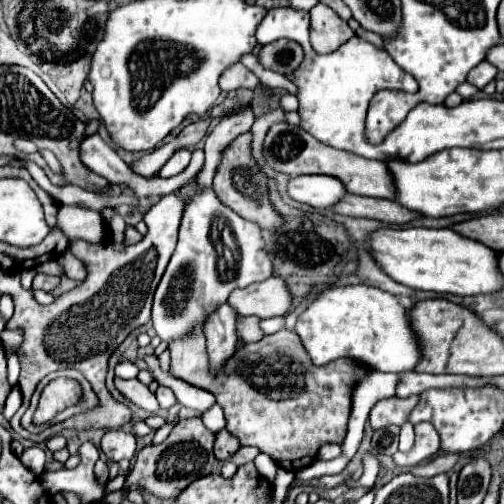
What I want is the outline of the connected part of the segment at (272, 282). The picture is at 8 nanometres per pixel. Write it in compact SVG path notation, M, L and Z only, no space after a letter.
M269 277L261 283L251 283L249 287L235 289L229 295L229 305L241 317L255 315L259 319L267 319L273 315L285 315L291 307L291 295L283 279Z

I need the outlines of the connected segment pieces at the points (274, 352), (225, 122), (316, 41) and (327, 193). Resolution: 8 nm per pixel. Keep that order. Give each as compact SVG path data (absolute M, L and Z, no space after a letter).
M201 329L193 331L191 337L175 339L173 343L169 343L169 351L171 351L171 373L217 397L219 405L227 413L227 431L233 437L237 437L241 445L259 447L279 467L293 473L303 467L309 467L315 461L321 445L325 443L341 445L347 433L345 427L349 421L353 387L369 371L367 365L357 363L353 359L337 359L325 367L313 367L299 335L287 329L267 335L257 343L245 343L243 347L239 347L233 359L229 359L229 363L225 365L225 371L221 371L221 375L209 373L209 355L205 347L205 335Z
M245 107L245 111L237 111L237 115L225 115L219 125L209 133L207 141L205 141L205 167L201 169L197 183L205 185L213 181L213 173L215 167L219 165L221 153L223 149L241 133L247 133L253 125L253 111L249 111L249 107Z
M319 3L311 9L311 45L317 53L331 53L347 43L355 31L329 7Z
M299 175L289 179L287 193L299 203L323 209L335 205L347 191L339 179L329 175Z

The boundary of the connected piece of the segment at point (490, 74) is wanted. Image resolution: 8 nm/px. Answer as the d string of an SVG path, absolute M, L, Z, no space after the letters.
M481 61L477 67L473 67L473 69L469 71L467 81L469 81L471 85L475 85L477 89L483 89L489 81L495 79L495 75L497 75L497 69L495 69L491 63Z

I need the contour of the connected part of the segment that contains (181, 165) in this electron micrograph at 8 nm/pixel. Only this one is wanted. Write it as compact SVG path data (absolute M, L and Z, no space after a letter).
M179 149L173 153L173 157L163 165L163 169L157 173L157 177L161 179L167 179L167 177L175 177L179 175L187 165L189 165L189 159L191 159L191 153L189 149Z

